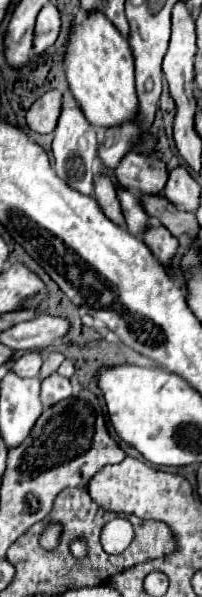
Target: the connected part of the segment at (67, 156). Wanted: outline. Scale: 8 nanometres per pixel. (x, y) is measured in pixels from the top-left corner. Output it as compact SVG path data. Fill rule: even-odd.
M69 90L63 92L63 112L59 116L55 138L53 138L53 156L55 156L55 172L61 180L65 180L71 188L75 188L81 194L93 192L93 160L97 156L97 132L95 128L85 120L83 112L79 110L75 98L69 94Z

